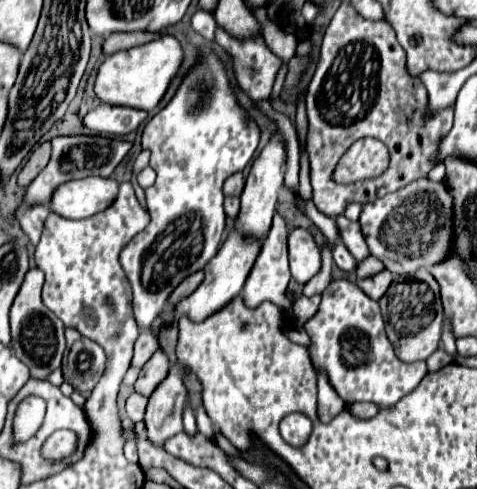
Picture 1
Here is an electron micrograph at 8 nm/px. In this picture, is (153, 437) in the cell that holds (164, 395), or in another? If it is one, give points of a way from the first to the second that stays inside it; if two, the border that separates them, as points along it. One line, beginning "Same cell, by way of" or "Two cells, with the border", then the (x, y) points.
Same cell, by way of (160, 417)

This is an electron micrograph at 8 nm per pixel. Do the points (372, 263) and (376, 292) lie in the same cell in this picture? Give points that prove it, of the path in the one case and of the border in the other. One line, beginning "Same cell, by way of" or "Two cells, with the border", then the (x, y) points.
Two cells, with the border (356, 280), (367, 279), (368, 277), (376, 276), (378, 273), (384, 272), (385, 270)

